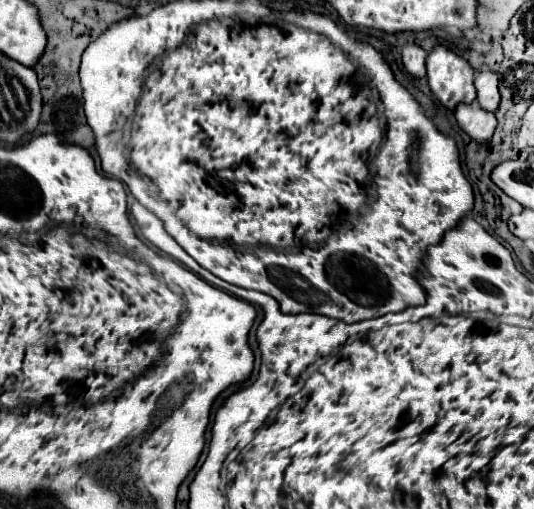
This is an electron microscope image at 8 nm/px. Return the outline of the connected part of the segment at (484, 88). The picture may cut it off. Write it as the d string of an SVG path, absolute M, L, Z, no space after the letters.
M482 71L474 79L476 85L476 103L484 107L486 111L496 111L500 103L500 93L498 93L498 75L494 71Z

